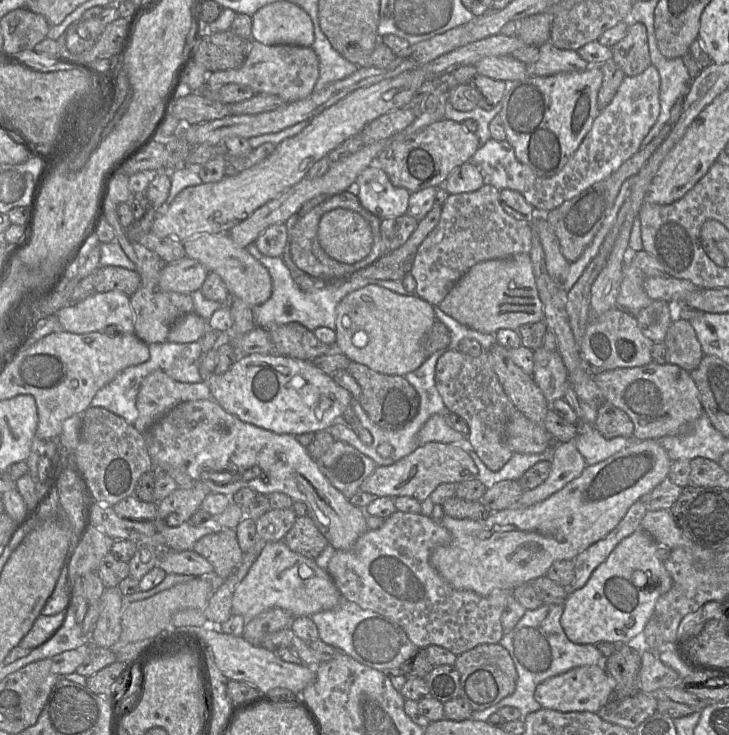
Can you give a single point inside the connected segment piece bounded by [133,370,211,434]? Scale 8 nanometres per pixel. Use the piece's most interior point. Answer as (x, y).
(158, 393)

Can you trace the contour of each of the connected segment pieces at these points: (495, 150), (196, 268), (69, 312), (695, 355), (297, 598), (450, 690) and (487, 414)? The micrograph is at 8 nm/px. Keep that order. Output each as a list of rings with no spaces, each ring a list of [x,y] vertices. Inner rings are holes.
[[[652,64],[639,75],[625,76],[613,99],[600,111],[591,130],[573,156],[557,174],[551,177],[539,176],[521,163],[516,158],[513,146],[506,139],[504,141],[489,139],[477,149],[472,162],[483,173],[486,184],[491,184],[499,190],[518,191],[537,212],[545,214],[595,183],[606,179],[639,151],[643,139],[659,116],[659,91],[660,77]]]
[[[186,256],[163,266],[159,286],[164,291],[191,295],[200,290],[207,274],[205,266]]]
[[[118,291],[95,292],[76,304],[61,308],[57,311],[57,316],[64,331],[74,334],[98,332],[108,325],[120,326],[123,333],[135,334],[134,314],[129,296]]]
[[[688,320],[672,321],[663,344],[665,345],[666,362],[689,372],[698,367],[704,356],[695,330]]]
[[[284,540],[266,542],[233,592],[232,613],[249,619],[269,608],[278,607],[290,612],[293,617],[310,617],[317,612],[334,609],[342,600],[343,597],[328,571],[320,568],[315,559],[292,551]]]
[[[434,666],[423,679],[429,688],[430,697],[442,703],[459,697],[460,674],[454,666]]]
[[[447,350],[437,361],[435,383],[447,409],[467,422],[469,434],[466,437],[478,457],[492,471],[500,470],[514,454],[504,442],[504,430],[516,409],[492,367],[489,350],[483,350],[477,357]]]

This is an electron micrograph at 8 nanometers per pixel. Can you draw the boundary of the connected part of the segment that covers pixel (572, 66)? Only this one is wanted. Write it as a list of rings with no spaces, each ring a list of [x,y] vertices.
[[[550,42],[539,46],[539,59],[526,64],[528,76],[549,76],[561,72],[582,72],[590,67],[575,50],[564,50]]]

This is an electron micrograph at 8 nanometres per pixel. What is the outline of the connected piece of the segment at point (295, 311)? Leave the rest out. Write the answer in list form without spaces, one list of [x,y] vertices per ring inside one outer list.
[[[249,244],[248,252],[257,259],[269,272],[272,280],[272,293],[270,298],[263,304],[251,308],[255,327],[268,329],[288,323],[299,323],[308,330],[314,332],[317,328],[336,329],[337,307],[344,297],[351,292],[367,285],[376,284],[401,295],[416,295],[408,292],[402,280],[381,279],[347,279],[342,285],[326,285],[311,291],[301,291],[296,285],[294,278],[281,257],[268,257],[260,253],[256,245]]]

